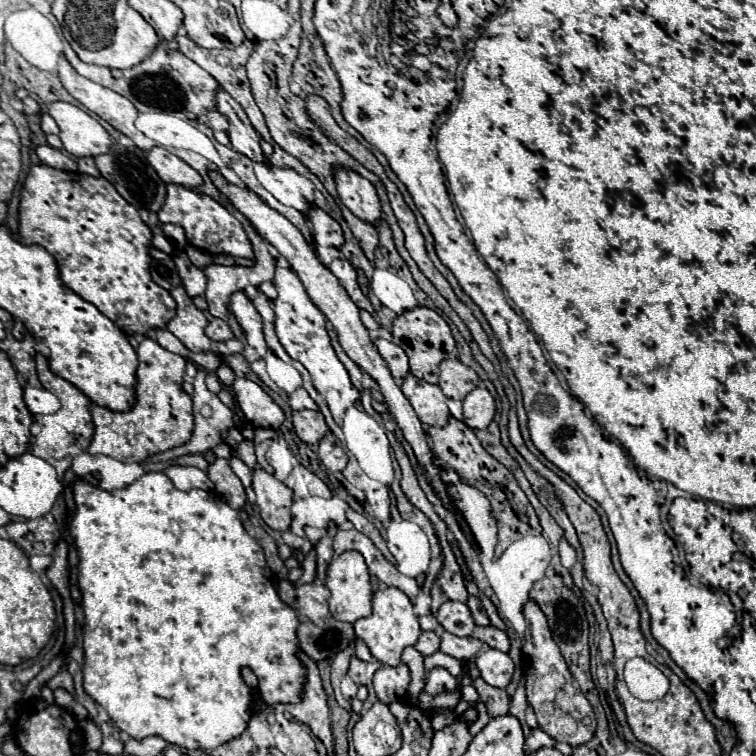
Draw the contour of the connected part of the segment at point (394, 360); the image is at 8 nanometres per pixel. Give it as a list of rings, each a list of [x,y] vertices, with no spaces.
[[[376,338],[374,344],[376,344],[378,352],[382,354],[382,358],[386,360],[392,376],[396,380],[402,380],[408,374],[408,358],[406,358],[404,350],[398,344],[394,344],[394,342],[386,340],[386,338]]]

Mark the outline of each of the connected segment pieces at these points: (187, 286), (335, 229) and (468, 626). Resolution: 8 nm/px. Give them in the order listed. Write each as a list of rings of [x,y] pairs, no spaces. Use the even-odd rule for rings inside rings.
[[[178,252],[174,254],[174,262],[178,266],[178,274],[182,278],[182,286],[186,290],[186,294],[190,298],[194,296],[204,296],[204,290],[206,290],[206,280],[204,280],[204,272],[200,268],[196,268],[188,256],[184,252]]]
[[[316,208],[316,212],[312,212],[312,230],[316,236],[316,244],[320,246],[334,246],[340,248],[344,244],[344,236],[342,236],[342,228],[340,224],[330,218],[324,210]]]
[[[444,602],[438,610],[438,622],[454,636],[470,636],[476,626],[464,602]]]

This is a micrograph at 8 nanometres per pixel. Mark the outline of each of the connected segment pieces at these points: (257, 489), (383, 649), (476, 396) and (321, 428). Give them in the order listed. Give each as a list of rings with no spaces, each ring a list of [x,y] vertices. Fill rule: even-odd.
[[[262,468],[252,470],[252,490],[256,494],[256,504],[260,508],[262,520],[274,530],[286,530],[292,518],[292,490],[274,474]]]
[[[380,588],[374,592],[374,598],[372,598],[372,614],[366,616],[366,618],[360,618],[356,624],[354,624],[354,630],[356,630],[356,636],[362,638],[372,656],[382,662],[382,664],[388,664],[388,666],[398,666],[400,664],[400,654],[406,646],[414,646],[418,636],[422,634],[420,630],[420,624],[418,624],[418,618],[414,616],[412,612],[412,602],[410,598],[400,592],[398,588]]]
[[[474,388],[464,400],[464,424],[470,428],[488,428],[494,418],[494,398],[486,388]]]
[[[320,410],[294,412],[292,422],[294,422],[294,430],[296,430],[298,438],[306,444],[316,444],[328,432],[328,426],[326,426]]]

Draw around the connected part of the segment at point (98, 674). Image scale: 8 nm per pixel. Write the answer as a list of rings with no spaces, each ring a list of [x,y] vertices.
[[[148,472],[144,474],[142,478],[138,478],[136,482],[132,482],[130,486],[126,486],[124,490],[102,490],[100,486],[92,486],[88,484],[86,480],[78,478],[74,484],[72,484],[72,494],[74,494],[74,502],[76,502],[76,512],[74,512],[74,518],[70,522],[70,534],[74,538],[74,532],[76,532],[76,548],[78,548],[78,588],[82,592],[82,610],[84,610],[84,692],[94,698],[110,716],[110,720],[122,730],[126,732],[128,736],[136,738],[136,740],[142,740],[146,736],[162,736],[166,742],[170,744],[176,744],[176,746],[182,746],[182,748],[200,748],[200,750],[210,750],[210,748],[216,748],[224,742],[230,742],[234,738],[238,738],[246,726],[248,726],[248,720],[250,720],[250,688],[244,684],[244,678],[240,674],[242,666],[248,666],[252,668],[252,672],[258,676],[258,688],[260,688],[260,696],[262,696],[262,702],[264,704],[274,704],[274,702],[296,702],[300,700],[300,676],[304,676],[304,668],[300,668],[300,660],[296,656],[298,652],[298,640],[296,640],[296,628],[298,628],[298,616],[292,608],[288,608],[276,594],[276,588],[272,584],[272,572],[264,560],[264,552],[260,548],[260,544],[246,532],[246,528],[242,526],[242,520],[238,516],[236,510],[232,510],[220,496],[212,494],[212,492],[206,492],[206,490],[188,490],[188,492],[182,492],[178,490],[172,480],[164,474],[164,472]]]

